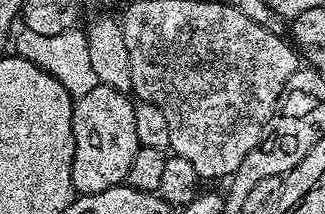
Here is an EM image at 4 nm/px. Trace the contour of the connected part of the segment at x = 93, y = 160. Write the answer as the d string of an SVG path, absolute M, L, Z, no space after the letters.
M100 83L74 100L72 186L75 193L91 196L117 188L125 181L128 166L132 166L132 158L136 158L136 150L140 147L136 138L134 105L135 101L127 93Z

